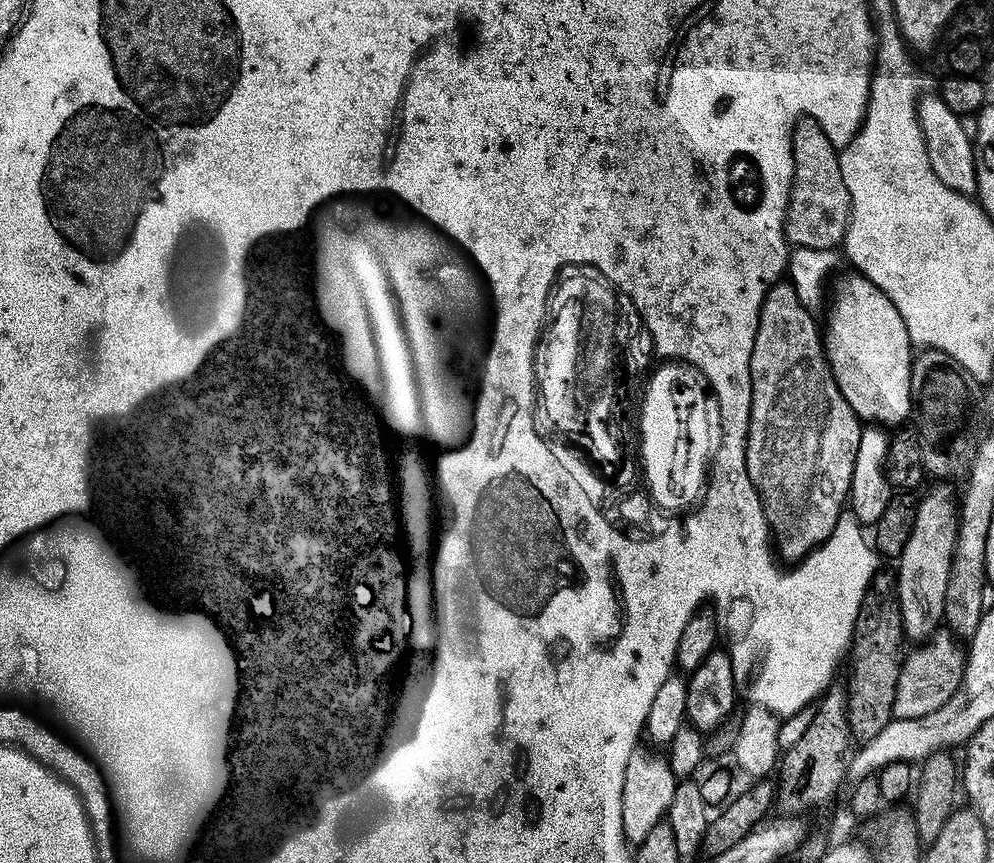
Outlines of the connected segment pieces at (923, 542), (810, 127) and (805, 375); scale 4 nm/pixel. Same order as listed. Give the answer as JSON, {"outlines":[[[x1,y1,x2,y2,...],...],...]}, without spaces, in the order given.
{"outlines":[[[942,490,926,495,915,507,915,522,906,548,898,558,896,593,902,610,904,635,914,644,924,643,941,627,944,619,946,585,956,544,958,508,955,497]],[[804,118,792,132,792,157,794,158,794,178,788,195,788,212,784,215,784,236,789,245,797,248,839,249,844,243,848,220,852,217,852,199,850,190,846,190,846,182,842,178,837,148,830,142,830,138,826,138,822,126,818,126,816,120]],[[790,282,773,284,762,302,750,358,752,409,746,470,760,495,775,547,781,557,784,555,792,562,803,560,812,549,820,547,845,511,862,427,860,417,854,414,850,402,842,398,842,390,838,390,838,382,824,355,821,329,818,324,816,328,812,316,815,315,802,306,802,298,798,298,798,290]]]}

